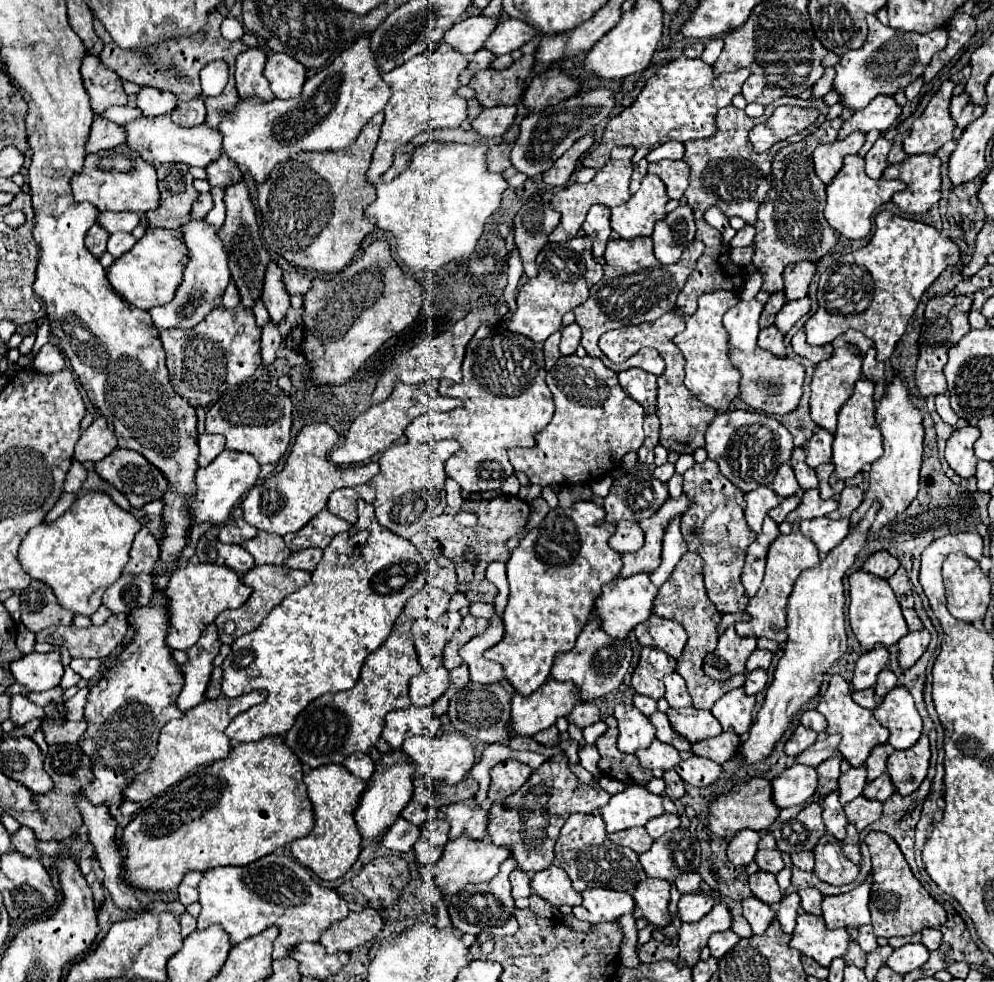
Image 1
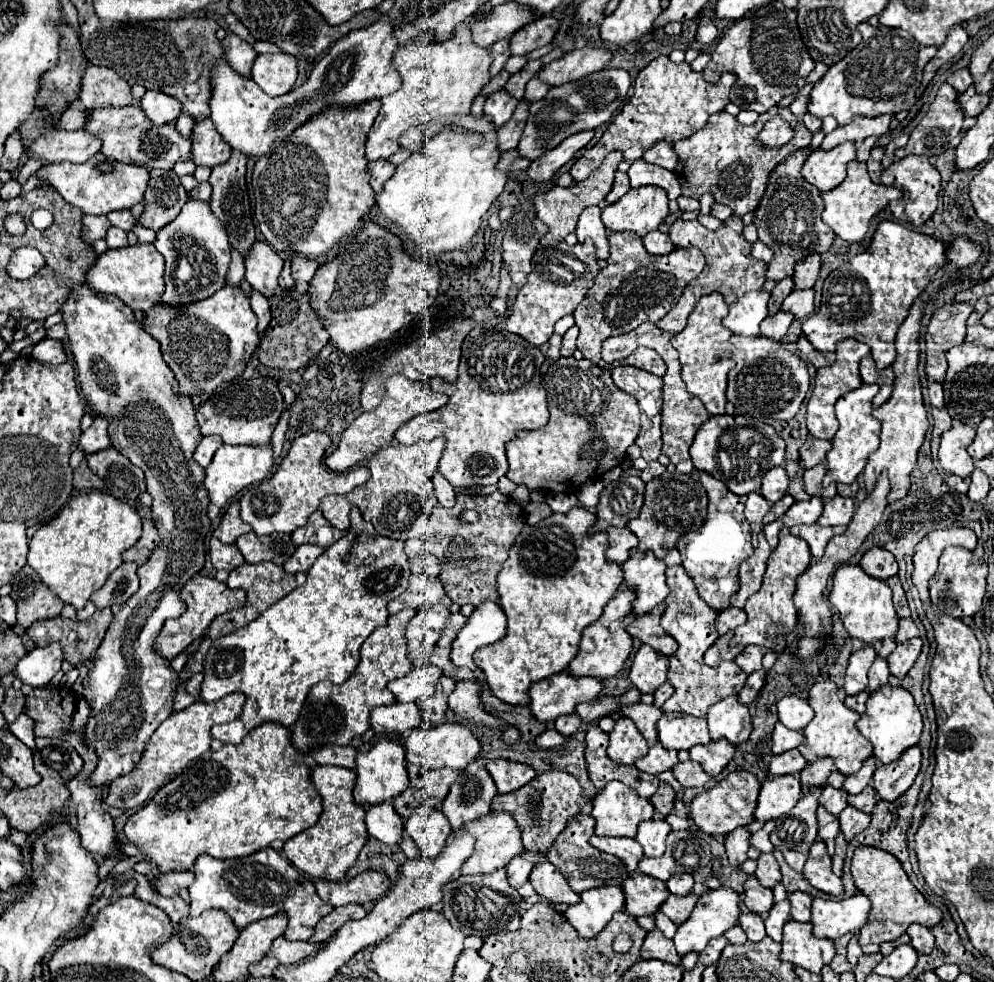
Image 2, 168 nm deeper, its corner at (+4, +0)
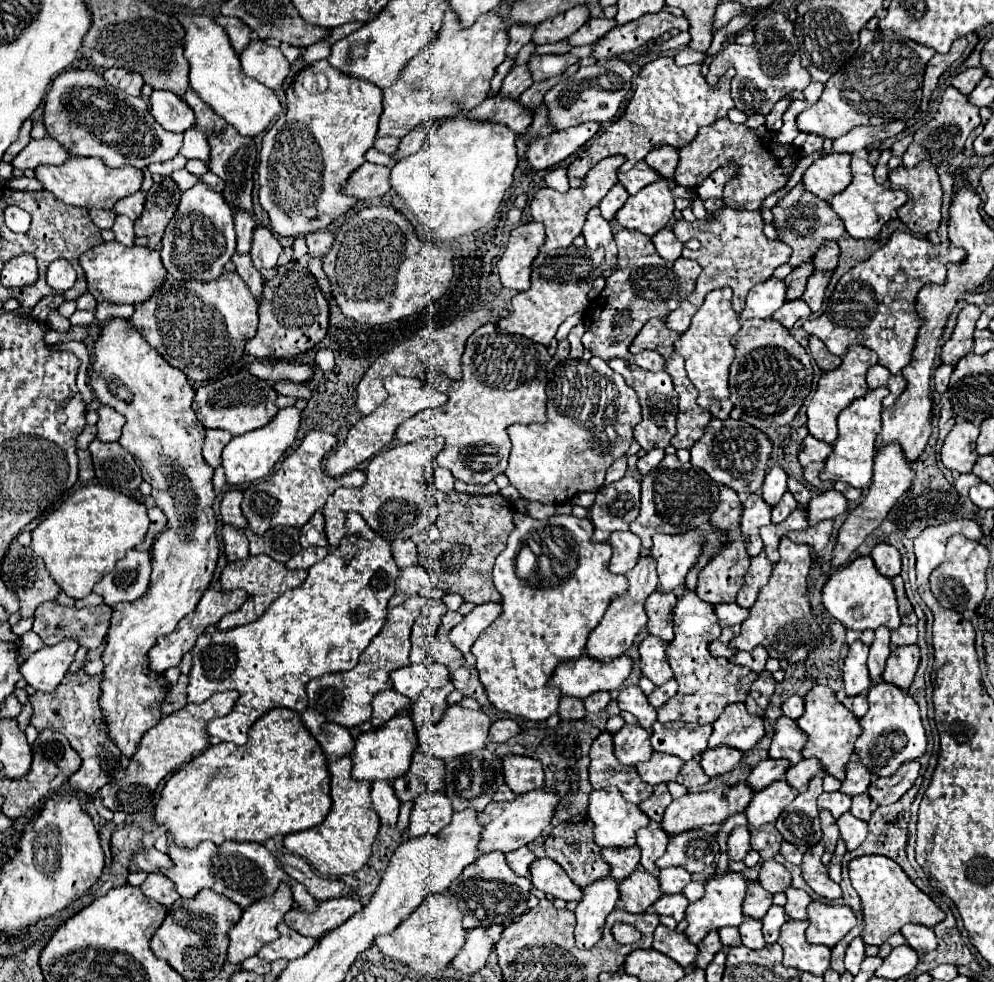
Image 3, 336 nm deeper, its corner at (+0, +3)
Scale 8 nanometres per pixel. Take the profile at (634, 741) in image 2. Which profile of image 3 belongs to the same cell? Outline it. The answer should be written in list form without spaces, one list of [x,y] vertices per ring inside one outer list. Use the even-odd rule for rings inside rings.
[[[624,724],[614,734],[614,754],[622,764],[628,766],[646,762],[652,754],[650,732],[638,724]]]

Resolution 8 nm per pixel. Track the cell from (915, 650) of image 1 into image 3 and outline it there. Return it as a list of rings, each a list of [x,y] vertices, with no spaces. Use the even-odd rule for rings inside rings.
[[[908,644],[908,646],[896,646],[888,658],[886,670],[882,678],[890,684],[896,684],[902,690],[908,690],[914,674],[920,664],[920,646],[918,644]]]

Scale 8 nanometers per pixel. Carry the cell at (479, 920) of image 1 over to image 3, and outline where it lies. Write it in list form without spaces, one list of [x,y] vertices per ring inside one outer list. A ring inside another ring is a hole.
[[[490,852],[480,856],[474,864],[466,866],[462,876],[454,880],[448,888],[448,894],[458,900],[458,908],[464,914],[464,928],[472,930],[478,926],[492,926],[492,924],[502,924],[508,926],[514,918],[522,916],[526,912],[526,902],[530,894],[532,882],[528,878],[522,878],[510,870],[506,864],[506,856],[502,852]]]

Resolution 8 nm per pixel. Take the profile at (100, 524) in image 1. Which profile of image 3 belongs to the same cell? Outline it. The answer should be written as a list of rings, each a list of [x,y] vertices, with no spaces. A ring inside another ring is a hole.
[[[86,484],[78,490],[74,490],[72,496],[66,498],[66,502],[54,510],[44,522],[40,522],[36,526],[36,530],[32,530],[32,550],[36,552],[38,558],[44,560],[46,570],[50,572],[52,580],[70,596],[70,598],[86,598],[94,584],[98,580],[102,580],[120,558],[124,558],[124,554],[128,550],[132,550],[134,546],[142,544],[146,530],[148,530],[148,516],[146,516],[146,506],[138,504],[136,500],[118,494],[110,488],[104,488],[100,484]]]

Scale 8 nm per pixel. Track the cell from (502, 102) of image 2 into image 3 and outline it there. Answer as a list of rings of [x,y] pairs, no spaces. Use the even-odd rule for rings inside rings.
[[[524,64],[524,66],[514,66],[514,68],[510,70],[510,74],[504,78],[502,88],[500,88],[500,94],[506,96],[506,98],[510,96],[512,100],[518,100],[520,94],[522,94],[530,84],[532,84],[532,80],[530,80],[530,72],[528,72],[526,64]]]

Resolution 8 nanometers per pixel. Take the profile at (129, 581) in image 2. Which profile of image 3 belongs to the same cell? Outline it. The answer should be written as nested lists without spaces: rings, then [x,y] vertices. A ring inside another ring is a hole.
[[[130,550],[116,564],[116,568],[94,586],[94,592],[100,594],[108,606],[116,606],[118,602],[132,602],[142,592],[146,592],[150,570],[150,554]]]

